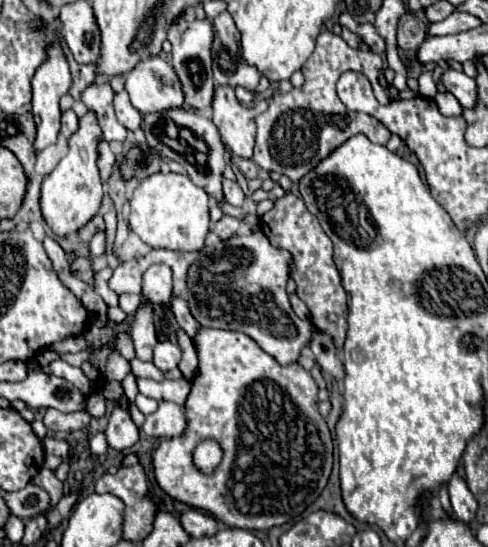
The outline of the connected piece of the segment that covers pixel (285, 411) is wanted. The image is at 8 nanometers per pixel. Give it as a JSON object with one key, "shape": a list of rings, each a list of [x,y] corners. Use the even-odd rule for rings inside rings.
{"shape":[[[199,329],[197,337],[195,337],[195,349],[197,349],[197,355],[199,355],[199,371],[193,379],[193,387],[191,387],[191,393],[185,401],[185,415],[187,415],[187,427],[183,431],[183,435],[175,437],[175,439],[163,439],[159,443],[159,447],[155,449],[153,453],[153,471],[155,471],[155,479],[159,483],[159,487],[173,499],[193,507],[193,509],[199,509],[199,511],[205,511],[209,513],[211,517],[215,517],[217,521],[225,523],[227,527],[241,527],[241,529],[251,529],[251,531],[267,531],[271,527],[277,527],[277,525],[283,525],[287,523],[289,519],[297,519],[299,515],[305,513],[305,509],[321,495],[323,487],[327,485],[327,479],[329,479],[329,473],[331,473],[331,465],[333,465],[333,443],[331,443],[331,433],[327,429],[327,423],[325,419],[319,415],[317,411],[317,383],[313,381],[311,373],[305,371],[299,363],[291,363],[291,365],[279,365],[269,353],[265,353],[253,339],[249,339],[249,335],[245,333],[237,333],[237,331],[223,331],[223,329]],[[205,439],[215,439],[221,449],[225,451],[221,463],[217,465],[217,469],[211,473],[211,475],[205,475],[201,473],[195,463],[193,463],[193,449],[205,441]]]}

